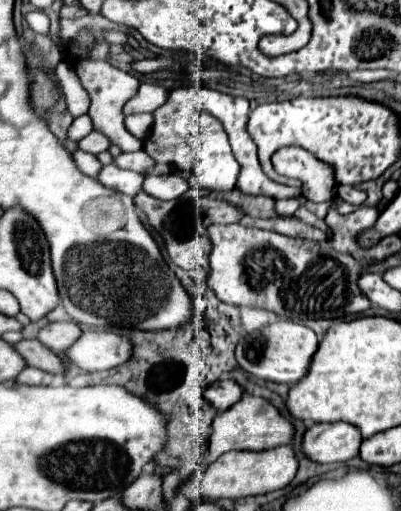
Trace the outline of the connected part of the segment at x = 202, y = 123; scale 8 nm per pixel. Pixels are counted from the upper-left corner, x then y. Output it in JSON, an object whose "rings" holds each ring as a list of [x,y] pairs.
{"rings":[[[200,111],[192,121],[192,129],[198,129],[202,143],[196,169],[192,171],[198,185],[208,191],[232,191],[236,187],[240,165],[232,155],[224,127],[220,121]]]}

